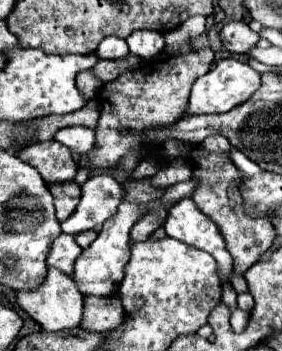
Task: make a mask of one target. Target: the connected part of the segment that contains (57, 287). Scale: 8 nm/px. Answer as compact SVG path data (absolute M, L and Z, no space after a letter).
M48 268L46 280L42 286L36 286L34 290L18 290L16 292L16 302L18 306L34 320L38 322L46 332L60 332L60 330L70 330L80 326L82 320L82 292L78 290L78 284L74 282L72 276L62 274L56 268Z

